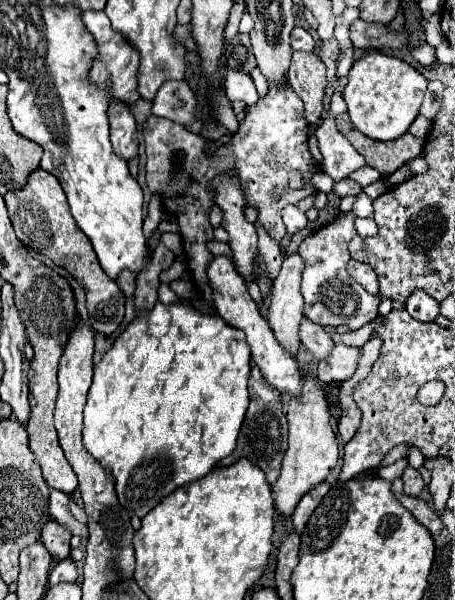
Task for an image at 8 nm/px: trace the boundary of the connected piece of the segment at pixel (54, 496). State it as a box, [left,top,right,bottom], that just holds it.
[51,490,87,536]

